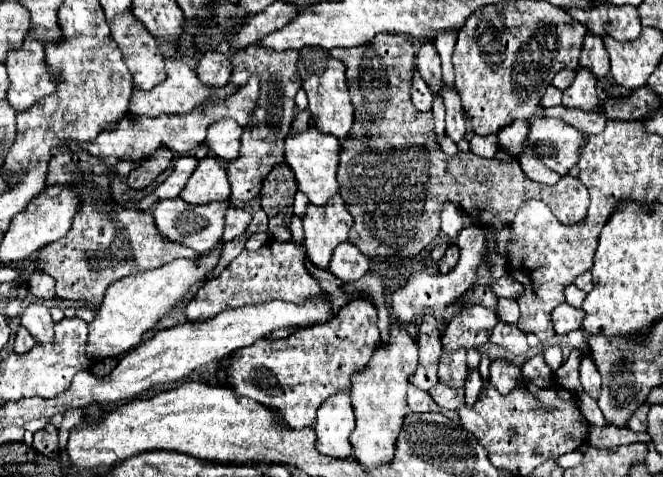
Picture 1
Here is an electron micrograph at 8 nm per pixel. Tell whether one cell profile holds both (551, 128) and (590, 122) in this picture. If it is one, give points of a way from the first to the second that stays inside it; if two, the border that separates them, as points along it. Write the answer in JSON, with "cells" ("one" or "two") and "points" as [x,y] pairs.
{"cells":"two","points":[[540,116],[561,119],[562,121],[568,123],[568,125],[571,125],[572,127],[579,129],[584,134]]}

